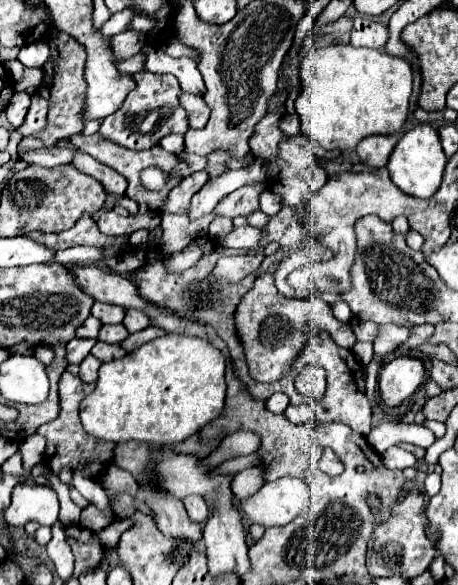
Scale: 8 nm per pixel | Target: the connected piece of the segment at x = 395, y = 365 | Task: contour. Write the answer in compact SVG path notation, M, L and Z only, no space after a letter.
M396 356L386 362L378 376L380 398L386 406L398 406L424 382L424 364L416 356Z

